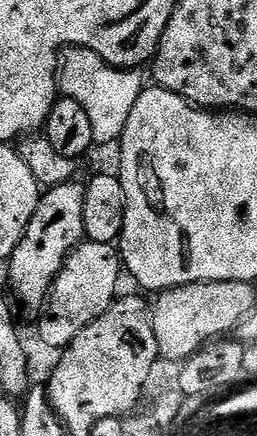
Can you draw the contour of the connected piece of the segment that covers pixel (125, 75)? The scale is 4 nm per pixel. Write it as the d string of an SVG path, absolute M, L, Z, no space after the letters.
M82 46L64 49L61 54L61 73L58 75L59 90L66 97L77 100L93 124L95 146L114 147L122 139L129 112L137 104L137 96L145 89L143 74L139 70L118 70L118 65L97 56L97 52L84 50Z

